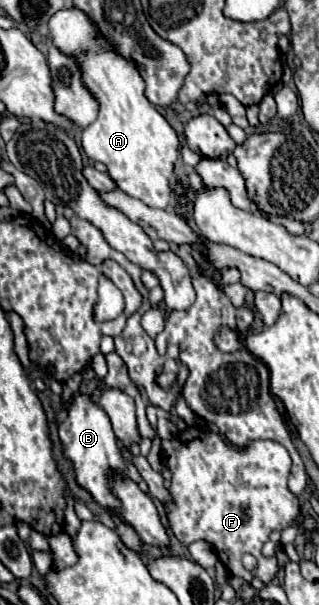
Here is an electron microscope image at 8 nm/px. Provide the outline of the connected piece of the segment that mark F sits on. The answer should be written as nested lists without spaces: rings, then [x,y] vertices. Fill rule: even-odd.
[[[187,428],[183,434],[171,440],[163,440],[161,448],[163,448],[165,462],[173,472],[169,490],[171,490],[171,496],[175,498],[175,510],[167,510],[167,514],[169,514],[169,524],[175,538],[183,546],[189,546],[195,540],[205,540],[215,548],[217,558],[229,568],[229,574],[239,576],[247,582],[251,582],[253,576],[259,576],[263,582],[269,582],[277,574],[277,560],[265,558],[261,554],[261,548],[273,530],[283,530],[301,518],[299,500],[287,488],[287,478],[291,468],[291,458],[287,450],[279,446],[279,442],[255,440],[247,446],[245,452],[237,452],[233,446],[227,446],[225,438],[221,438],[219,434],[199,430],[199,428]],[[245,552],[257,558],[255,570],[243,568],[241,556]]]

